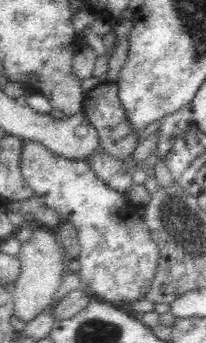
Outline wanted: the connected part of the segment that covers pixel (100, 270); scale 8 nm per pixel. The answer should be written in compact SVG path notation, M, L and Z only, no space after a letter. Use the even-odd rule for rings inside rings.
M23 140L21 155L21 170L25 184L28 184L35 197L54 208L64 221L70 222L78 232L80 242L79 270L81 284L91 297L115 305L131 304L141 301L149 292L150 284L156 276L158 268L158 246L152 241L147 225L143 221L143 208L135 208L125 200L122 193L107 186L94 170L91 170L89 160L71 160L50 152L37 140Z

